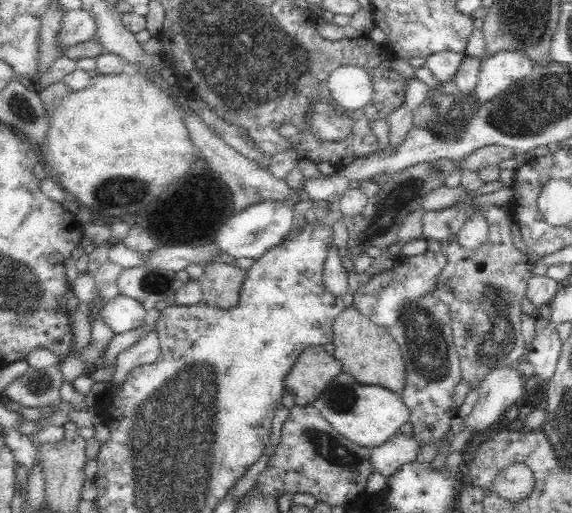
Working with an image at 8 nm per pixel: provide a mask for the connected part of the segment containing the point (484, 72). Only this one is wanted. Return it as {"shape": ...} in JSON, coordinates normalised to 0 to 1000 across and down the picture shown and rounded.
{"shape":[[[878,97],[853,107],[853,113],[841,117],[829,183],[832,203],[843,203],[878,183],[885,172],[921,150],[930,140],[932,125],[914,101],[897,97]]]}

